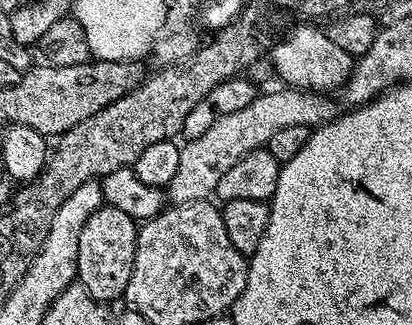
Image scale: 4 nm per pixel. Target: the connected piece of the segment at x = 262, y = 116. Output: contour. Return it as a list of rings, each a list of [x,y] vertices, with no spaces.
[[[291,87],[279,88],[273,93],[261,92],[254,103],[242,107],[242,111],[234,111],[231,115],[218,119],[218,123],[211,125],[200,138],[184,141],[180,145],[178,171],[166,187],[166,197],[172,205],[209,200],[215,194],[218,183],[222,183],[222,175],[226,175],[226,171],[230,171],[230,167],[234,167],[234,163],[241,161],[247,153],[265,148],[274,131],[295,125],[328,125],[338,116],[337,102],[326,98],[329,96],[313,96],[311,92]]]

